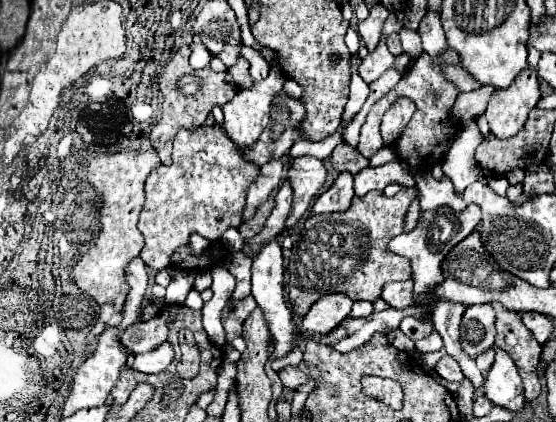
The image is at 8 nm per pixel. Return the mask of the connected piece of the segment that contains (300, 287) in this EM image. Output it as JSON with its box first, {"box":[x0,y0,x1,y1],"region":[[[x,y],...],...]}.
{"box":[287,188,417,316],"region":[[[401,188],[393,198],[387,198],[383,192],[369,192],[365,198],[353,198],[353,204],[345,212],[331,212],[331,214],[317,214],[309,216],[305,220],[303,232],[297,236],[293,248],[291,248],[291,260],[287,266],[289,272],[289,300],[295,314],[305,316],[313,302],[327,294],[347,294],[351,300],[369,300],[375,302],[381,298],[381,290],[389,282],[405,282],[411,278],[409,270],[409,258],[401,258],[399,254],[393,254],[389,250],[391,238],[403,232],[405,228],[405,216],[409,212],[411,202],[415,200],[417,190],[415,188]]]}

